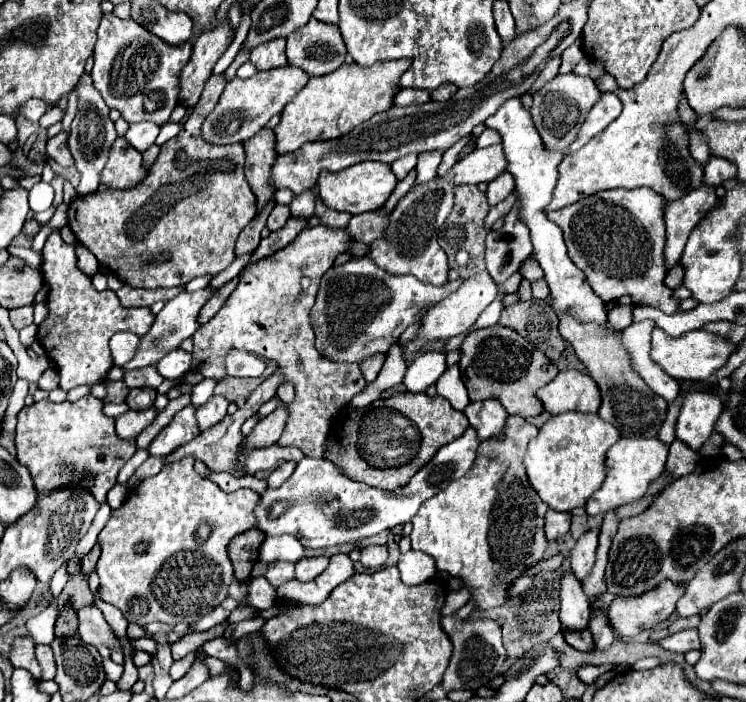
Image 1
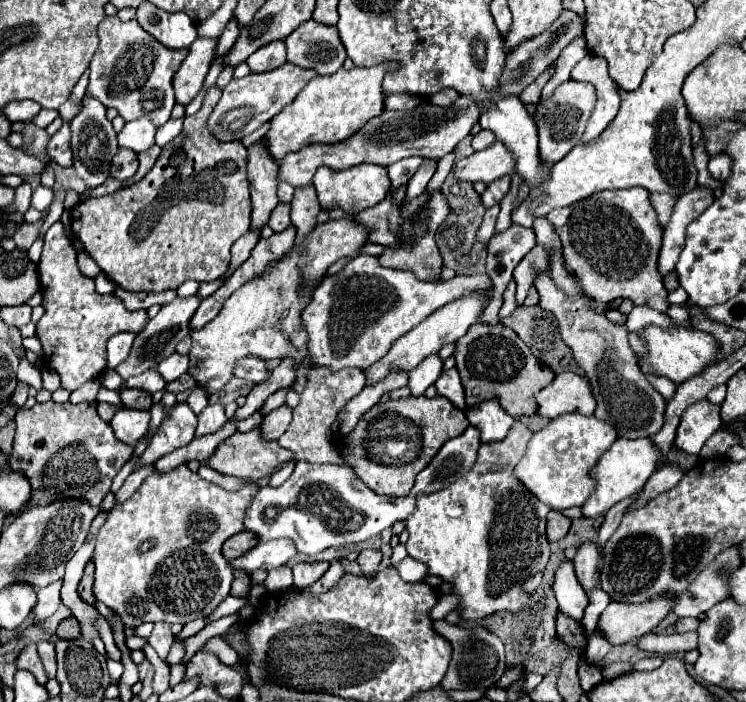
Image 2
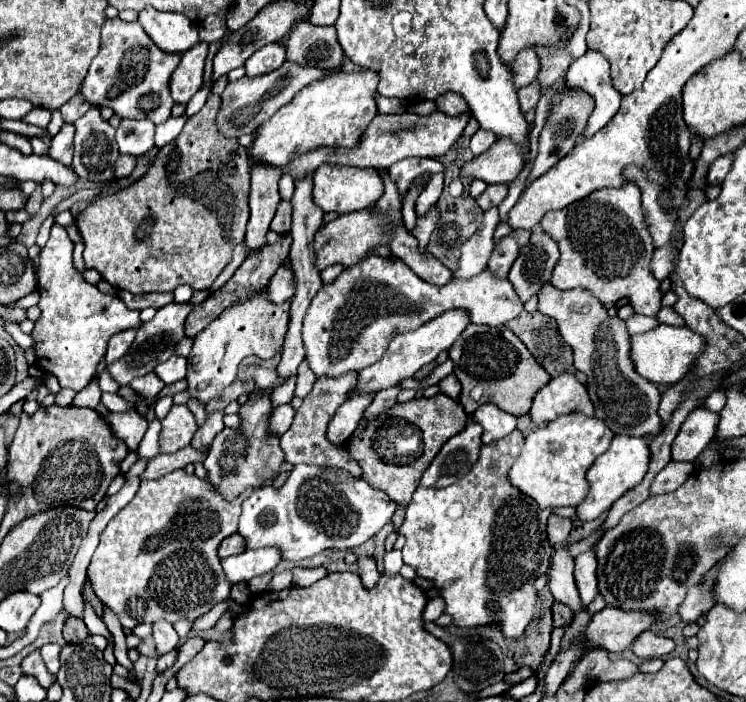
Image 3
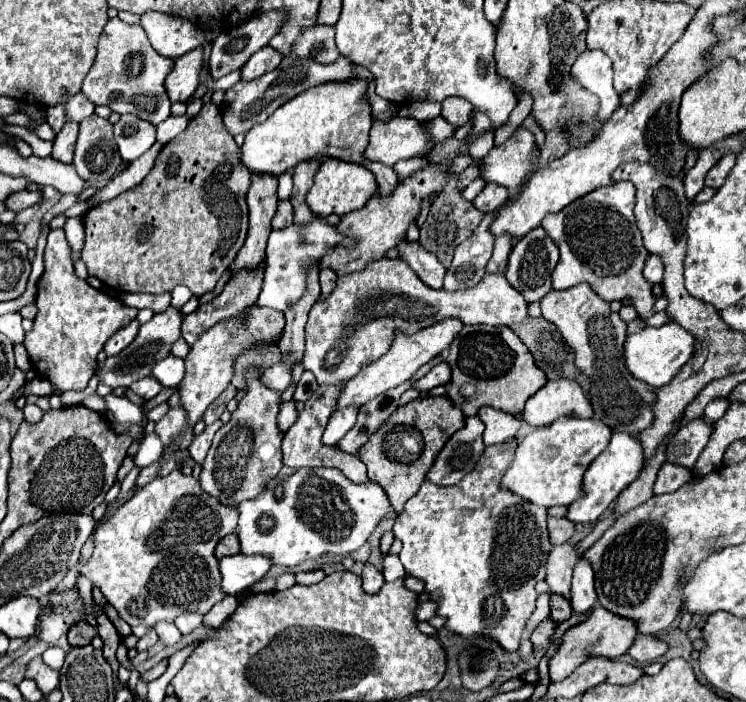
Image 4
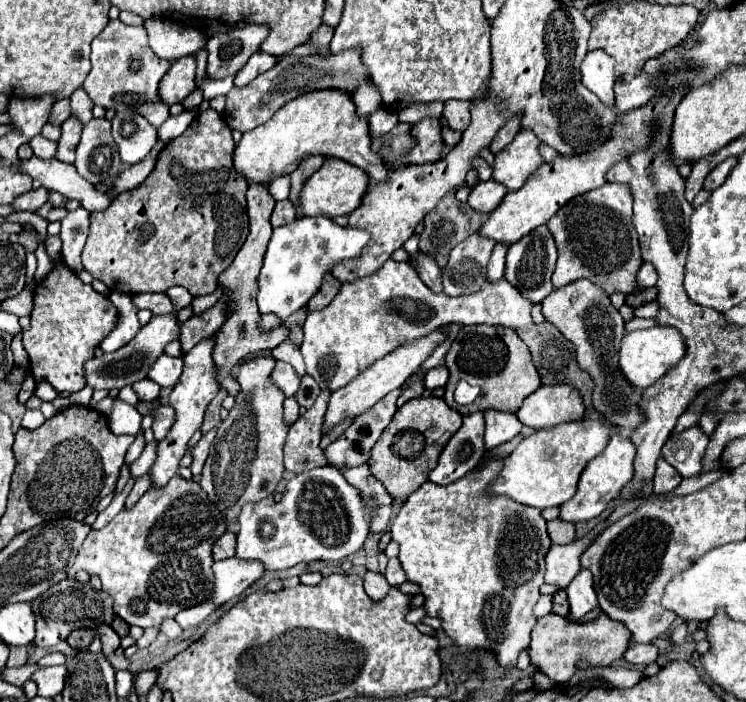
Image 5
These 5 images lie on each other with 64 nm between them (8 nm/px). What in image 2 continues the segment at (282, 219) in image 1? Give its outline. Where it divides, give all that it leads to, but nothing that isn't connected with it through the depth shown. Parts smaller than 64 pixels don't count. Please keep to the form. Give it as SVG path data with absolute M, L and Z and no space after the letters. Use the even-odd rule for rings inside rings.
M278 204L278 208L270 214L268 226L270 226L274 232L286 230L286 228L290 226L290 204Z

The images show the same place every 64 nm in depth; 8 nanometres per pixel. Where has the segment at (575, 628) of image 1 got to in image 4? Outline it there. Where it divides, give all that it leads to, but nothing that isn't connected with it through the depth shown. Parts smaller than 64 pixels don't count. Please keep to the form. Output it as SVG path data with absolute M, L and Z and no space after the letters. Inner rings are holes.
M572 544L552 546L546 562L546 582L552 594L560 594L566 600L572 600L570 584L572 584L572 570L576 560L578 560L578 554Z

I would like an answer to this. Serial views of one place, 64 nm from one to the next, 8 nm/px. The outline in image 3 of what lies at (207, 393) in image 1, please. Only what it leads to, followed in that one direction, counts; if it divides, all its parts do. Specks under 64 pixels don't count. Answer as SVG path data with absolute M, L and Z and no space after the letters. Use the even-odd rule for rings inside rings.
M190 398L186 406L192 410L192 414L196 416L198 424L202 424L202 422L204 422L204 418L206 418L206 410L204 410L204 404L202 404L198 398Z

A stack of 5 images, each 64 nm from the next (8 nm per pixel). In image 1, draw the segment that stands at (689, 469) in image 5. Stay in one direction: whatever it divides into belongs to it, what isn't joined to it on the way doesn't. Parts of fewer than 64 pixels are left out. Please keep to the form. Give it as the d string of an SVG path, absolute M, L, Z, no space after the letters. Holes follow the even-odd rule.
M688 392L680 406L676 438L698 450L714 432L714 424L722 412L722 398L710 392Z

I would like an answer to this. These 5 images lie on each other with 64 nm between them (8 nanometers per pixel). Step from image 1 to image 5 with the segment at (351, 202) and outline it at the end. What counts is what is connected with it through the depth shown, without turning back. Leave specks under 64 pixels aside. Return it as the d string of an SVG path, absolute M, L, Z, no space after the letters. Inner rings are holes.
M326 158L322 168L318 172L314 172L306 186L302 188L302 194L300 194L300 202L302 202L302 208L304 208L304 214L306 216L326 216L326 218L334 218L334 216L348 216L352 210L356 210L364 198L364 194L368 192L368 182L370 182L370 176L340 160L340 158Z

